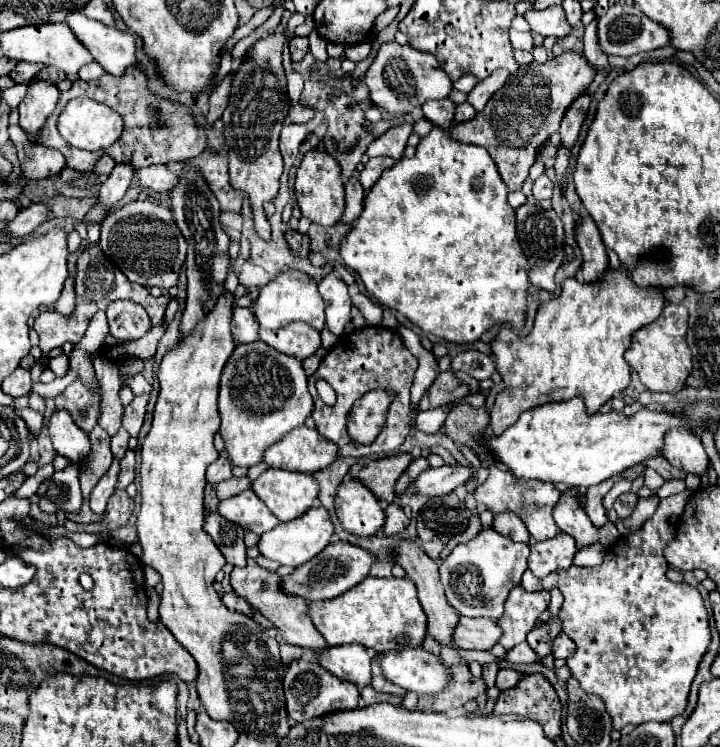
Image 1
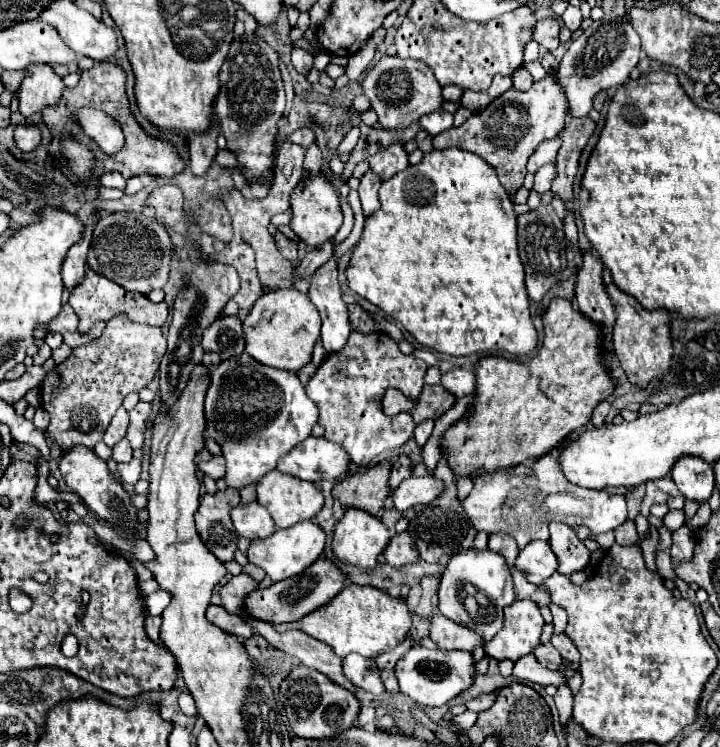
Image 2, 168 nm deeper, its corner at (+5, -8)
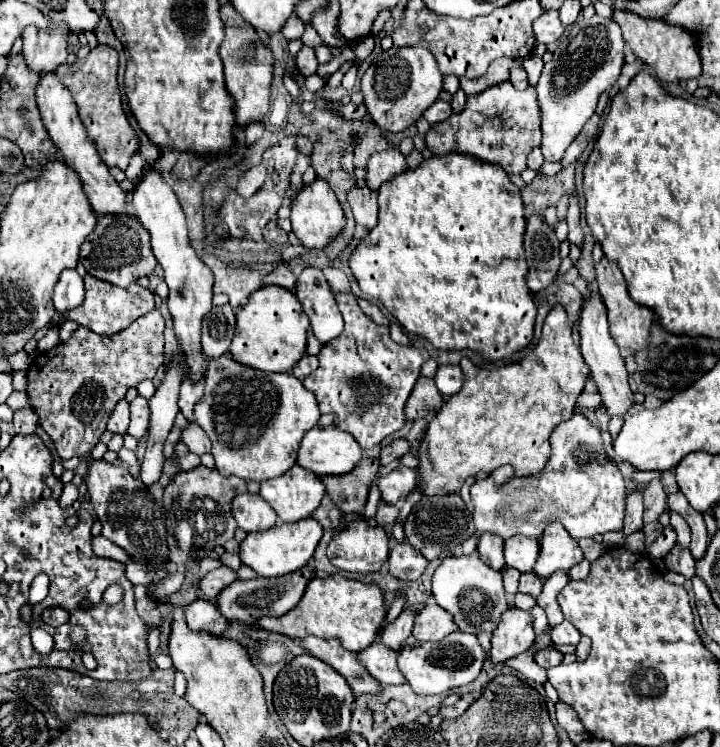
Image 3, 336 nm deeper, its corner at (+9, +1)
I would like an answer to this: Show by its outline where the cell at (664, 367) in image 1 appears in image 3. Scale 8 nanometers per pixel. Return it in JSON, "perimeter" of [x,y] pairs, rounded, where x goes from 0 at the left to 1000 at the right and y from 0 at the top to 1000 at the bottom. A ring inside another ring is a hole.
{"perimeter":[[[836,344],[836,349],[828,352],[828,379],[831,379],[831,392],[842,408],[844,416],[844,432],[847,432],[847,448],[853,451],[856,462],[897,462],[900,459],[900,446],[906,435],[906,416],[894,414],[892,408],[878,406],[878,400],[869,395],[869,376],[861,363],[861,357],[853,349],[844,349]]]}

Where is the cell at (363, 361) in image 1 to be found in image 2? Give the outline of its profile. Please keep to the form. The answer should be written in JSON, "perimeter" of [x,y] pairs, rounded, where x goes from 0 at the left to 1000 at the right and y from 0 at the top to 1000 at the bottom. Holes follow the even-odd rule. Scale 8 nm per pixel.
{"perimeter":[[[489,444],[481,463],[458,474],[425,514],[425,527],[444,552],[442,568],[450,573],[450,586],[472,594],[494,624],[511,624],[528,605],[556,600],[572,586],[572,576],[578,573],[572,554],[556,552],[550,557],[536,557],[528,549],[528,535],[536,519],[553,519],[564,533],[578,535],[586,525],[592,495],[592,485],[558,474],[539,447]]]}

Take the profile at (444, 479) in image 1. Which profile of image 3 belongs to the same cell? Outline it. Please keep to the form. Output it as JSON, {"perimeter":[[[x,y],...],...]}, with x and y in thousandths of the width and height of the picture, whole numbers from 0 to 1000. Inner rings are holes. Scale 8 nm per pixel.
{"perimeter":[[[556,622],[544,633],[539,633],[536,639],[528,639],[522,644],[522,652],[528,657],[531,671],[539,673],[539,676],[547,676],[550,671],[556,671],[567,660],[572,660],[572,655],[578,652],[578,647],[581,647],[578,628],[567,628],[561,622]]]}

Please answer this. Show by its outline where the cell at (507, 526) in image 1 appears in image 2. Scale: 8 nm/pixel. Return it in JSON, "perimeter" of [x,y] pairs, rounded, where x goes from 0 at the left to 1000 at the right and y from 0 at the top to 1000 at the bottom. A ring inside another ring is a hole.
{"perimeter":[[[686,712],[681,718],[681,723],[678,723],[678,734],[692,739],[692,742],[700,742],[700,747],[703,747],[703,752],[708,758],[714,758],[717,747],[722,742],[722,734],[719,734],[717,723],[708,715],[703,715],[703,712]]]}

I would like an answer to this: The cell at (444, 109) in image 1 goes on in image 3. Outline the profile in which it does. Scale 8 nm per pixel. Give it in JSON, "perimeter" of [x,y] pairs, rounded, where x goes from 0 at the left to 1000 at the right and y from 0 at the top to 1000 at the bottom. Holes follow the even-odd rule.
{"perimeter":[[[606,135],[606,138],[600,138],[592,149],[589,149],[589,159],[594,162],[594,165],[611,165],[611,162],[617,162],[617,159],[622,159],[628,154],[628,143],[625,143],[625,138],[619,138],[619,135]]]}

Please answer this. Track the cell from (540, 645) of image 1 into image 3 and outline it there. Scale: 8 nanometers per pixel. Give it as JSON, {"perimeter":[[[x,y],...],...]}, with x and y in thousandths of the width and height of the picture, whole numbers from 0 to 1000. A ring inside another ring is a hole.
{"perimeter":[[[761,866],[761,869],[747,871],[742,882],[744,882],[744,888],[747,888],[750,893],[764,896],[764,893],[772,893],[772,890],[778,890],[778,888],[781,888],[781,874],[778,874],[778,871],[772,871],[769,866]]]}

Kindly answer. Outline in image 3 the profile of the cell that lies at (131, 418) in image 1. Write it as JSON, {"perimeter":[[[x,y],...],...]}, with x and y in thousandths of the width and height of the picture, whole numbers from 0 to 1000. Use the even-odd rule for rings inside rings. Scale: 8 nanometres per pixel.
{"perimeter":[[[192,529],[181,539],[181,572],[178,572],[178,582],[183,582],[186,588],[194,588],[206,577],[206,564],[208,564],[206,534],[200,534],[200,531]]]}

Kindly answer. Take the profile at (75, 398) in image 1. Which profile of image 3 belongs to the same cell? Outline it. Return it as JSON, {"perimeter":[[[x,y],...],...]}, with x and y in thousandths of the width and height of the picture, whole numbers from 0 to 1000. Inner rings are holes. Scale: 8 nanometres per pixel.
{"perimeter":[[[219,414],[192,424],[178,440],[156,451],[108,438],[92,459],[50,475],[39,494],[39,534],[53,556],[53,566],[72,585],[81,612],[122,612],[147,577],[161,539],[172,534],[181,518],[200,507],[214,507],[225,489],[228,424]]]}

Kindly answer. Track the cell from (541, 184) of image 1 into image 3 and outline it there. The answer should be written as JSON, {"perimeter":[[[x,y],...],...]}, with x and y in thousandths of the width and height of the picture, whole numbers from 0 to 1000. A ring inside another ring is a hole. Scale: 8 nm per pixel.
{"perimeter":[[[825,20],[822,25],[806,25],[794,36],[786,39],[786,44],[775,52],[775,58],[767,63],[767,82],[756,87],[750,108],[744,114],[747,124],[747,141],[750,141],[750,162],[753,162],[753,207],[758,216],[778,216],[786,197],[800,186],[811,165],[822,157],[828,146],[831,130],[847,119],[856,106],[861,103],[864,87],[867,87],[867,52],[861,44],[861,36],[850,25],[839,25],[833,20]]]}

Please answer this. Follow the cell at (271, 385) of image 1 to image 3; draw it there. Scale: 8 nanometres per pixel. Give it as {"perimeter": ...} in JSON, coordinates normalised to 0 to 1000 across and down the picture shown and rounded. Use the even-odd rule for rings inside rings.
{"perimeter":[[[303,478],[292,483],[289,505],[286,505],[286,523],[281,537],[272,542],[269,564],[289,580],[294,590],[294,612],[300,617],[300,628],[317,636],[328,636],[339,644],[364,647],[369,641],[386,639],[411,622],[414,598],[419,590],[422,577],[442,569],[444,548],[442,537],[433,523],[428,523],[417,507],[406,499],[361,499],[358,494],[339,494],[328,489],[322,478]]]}

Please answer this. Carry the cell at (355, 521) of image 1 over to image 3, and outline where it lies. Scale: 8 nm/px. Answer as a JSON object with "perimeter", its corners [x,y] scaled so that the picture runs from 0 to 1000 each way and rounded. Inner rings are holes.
{"perimeter":[[[506,695],[483,700],[456,730],[456,748],[464,759],[486,767],[522,767],[539,748],[539,716]]]}

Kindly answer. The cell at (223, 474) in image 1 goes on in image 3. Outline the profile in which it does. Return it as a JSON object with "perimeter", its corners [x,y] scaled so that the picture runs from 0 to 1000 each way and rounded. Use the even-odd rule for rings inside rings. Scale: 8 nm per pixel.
{"perimeter":[[[264,564],[264,569],[253,577],[253,590],[256,590],[256,593],[261,596],[261,601],[264,601],[267,606],[272,606],[272,609],[292,606],[289,582],[286,582],[286,577],[283,577],[275,566],[269,566],[269,564]]]}

